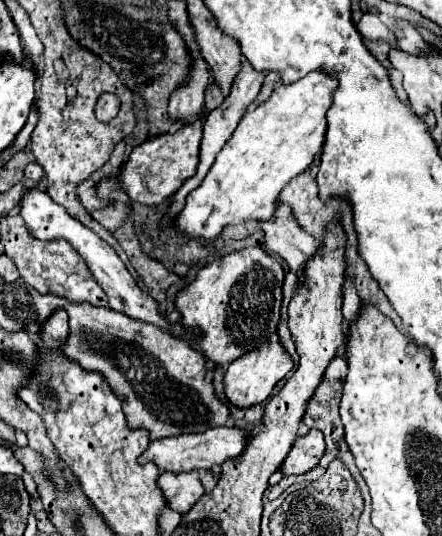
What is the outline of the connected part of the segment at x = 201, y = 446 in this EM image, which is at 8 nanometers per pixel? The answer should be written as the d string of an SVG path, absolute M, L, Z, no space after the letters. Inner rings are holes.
M221 426L221 428L209 428L201 434L181 434L181 436L169 436L169 438L161 438L149 444L149 448L143 452L143 456L139 456L139 464L147 464L153 462L157 468L169 470L169 472L189 472L189 470L199 470L205 468L209 470L211 466L221 466L225 460L229 458L237 458L247 440L249 440L249 432L243 432L235 426Z

